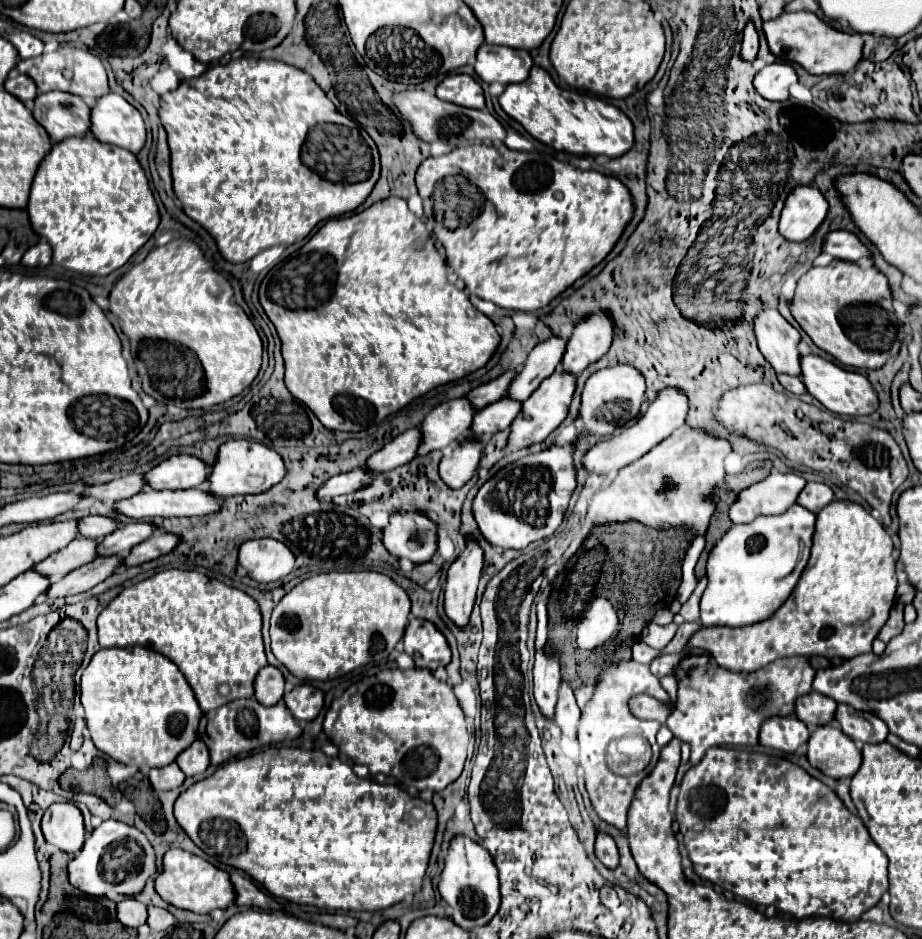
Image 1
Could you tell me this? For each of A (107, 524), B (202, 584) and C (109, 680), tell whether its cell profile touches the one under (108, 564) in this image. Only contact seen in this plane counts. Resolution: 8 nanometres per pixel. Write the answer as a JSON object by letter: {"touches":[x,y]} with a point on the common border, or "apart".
{"A":"apart","B":"apart","C":"apart"}

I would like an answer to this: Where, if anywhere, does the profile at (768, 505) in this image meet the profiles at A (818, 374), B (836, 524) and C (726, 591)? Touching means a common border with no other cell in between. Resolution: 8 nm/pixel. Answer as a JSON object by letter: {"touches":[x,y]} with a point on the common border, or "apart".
{"A":"apart","B":"apart","C":{"touches":[765,515]}}

